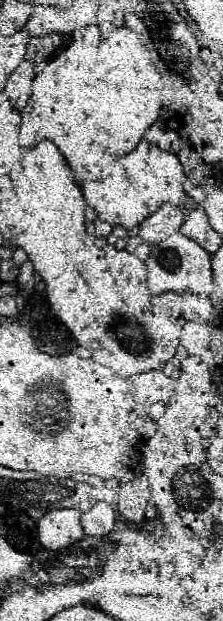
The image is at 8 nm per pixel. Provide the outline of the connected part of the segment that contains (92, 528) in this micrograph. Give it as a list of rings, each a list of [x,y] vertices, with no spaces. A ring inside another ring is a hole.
[[[99,501],[89,511],[85,511],[81,515],[81,523],[83,523],[85,535],[103,537],[113,529],[113,523],[115,523],[113,507],[109,503],[105,503],[105,501]]]

